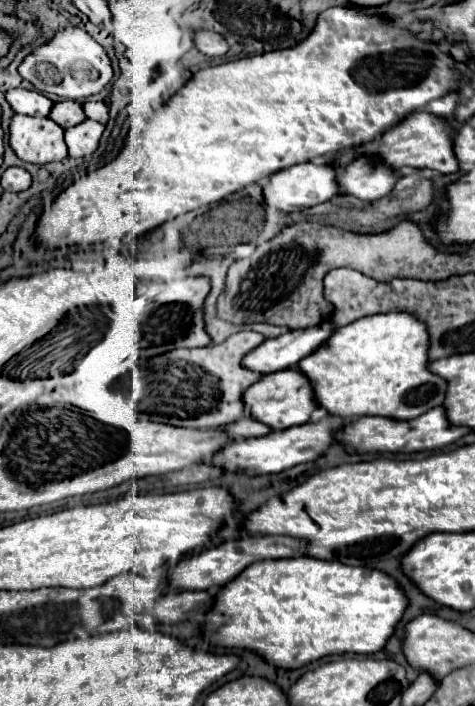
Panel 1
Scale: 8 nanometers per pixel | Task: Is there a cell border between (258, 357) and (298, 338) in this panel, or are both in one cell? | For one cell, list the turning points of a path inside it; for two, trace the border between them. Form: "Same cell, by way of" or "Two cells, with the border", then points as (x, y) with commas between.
Same cell, by way of (272, 360), (281, 360)

